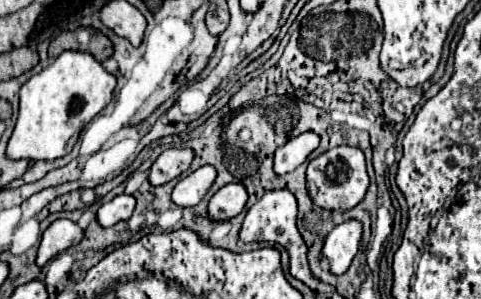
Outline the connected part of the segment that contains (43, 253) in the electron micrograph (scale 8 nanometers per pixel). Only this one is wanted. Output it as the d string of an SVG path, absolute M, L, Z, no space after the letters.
M55 219L43 233L41 245L37 251L37 265L45 265L55 255L63 253L71 245L77 245L83 239L83 229L71 219Z

